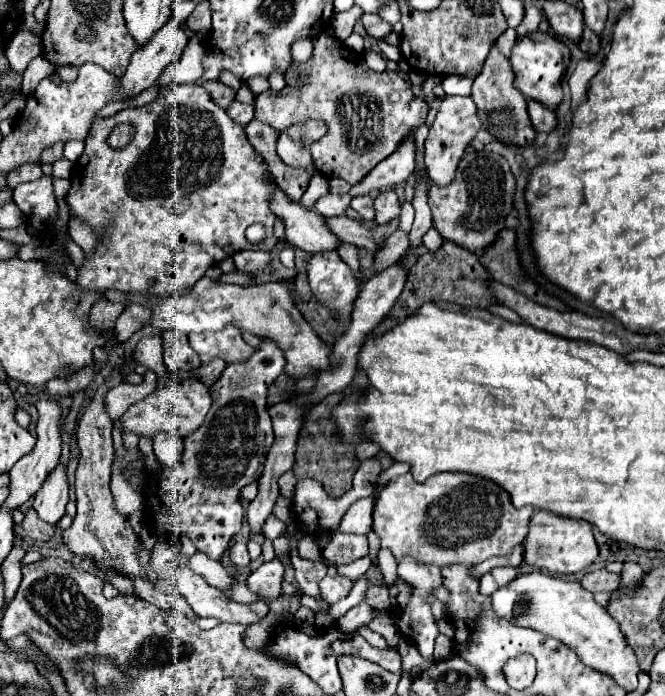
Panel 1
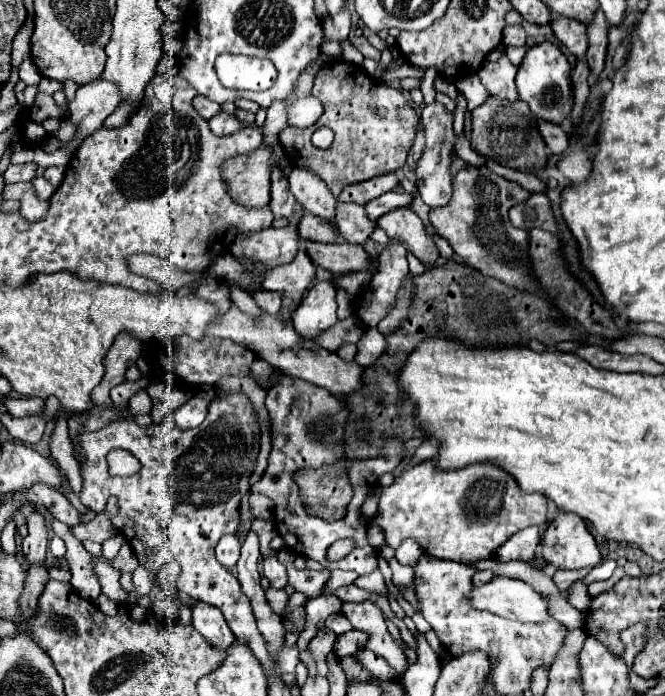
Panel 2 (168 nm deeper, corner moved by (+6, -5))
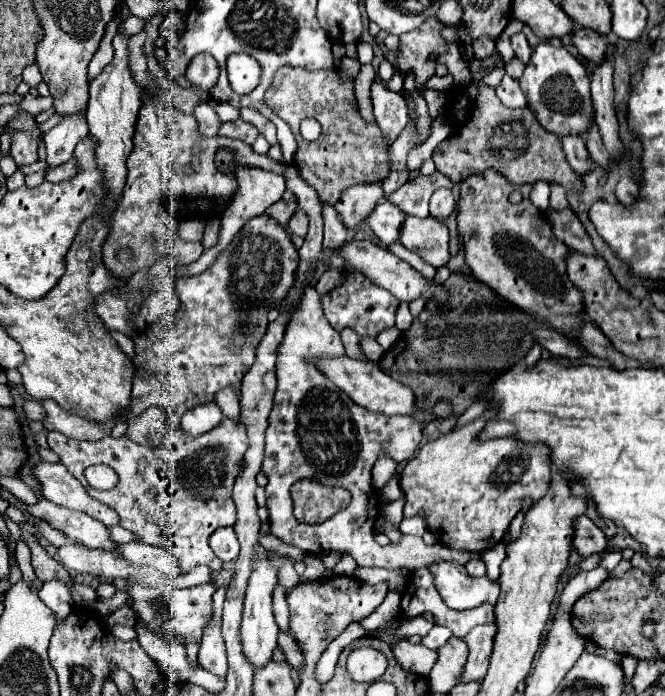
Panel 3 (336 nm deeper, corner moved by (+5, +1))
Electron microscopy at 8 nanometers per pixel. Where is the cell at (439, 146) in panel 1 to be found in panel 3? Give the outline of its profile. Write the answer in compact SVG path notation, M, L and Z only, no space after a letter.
M439 188L433 196L431 196L431 204L429 204L431 216L435 220L445 220L453 210L455 210L455 198L453 192L447 188Z

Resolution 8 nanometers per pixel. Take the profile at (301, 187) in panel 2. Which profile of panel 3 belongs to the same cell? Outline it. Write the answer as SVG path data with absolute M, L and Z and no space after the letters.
M333 206L323 208L323 220L325 220L325 240L323 248L325 250L337 250L347 242L347 230L341 224L337 212Z

